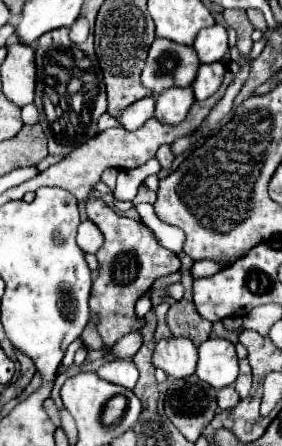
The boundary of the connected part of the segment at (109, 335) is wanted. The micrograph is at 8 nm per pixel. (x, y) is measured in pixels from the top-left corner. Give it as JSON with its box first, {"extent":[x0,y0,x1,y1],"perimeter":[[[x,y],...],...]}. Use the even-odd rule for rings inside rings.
{"extent":[87,197,181,347],"perimeter":[[[91,197],[87,201],[87,215],[105,235],[105,243],[97,251],[99,277],[93,281],[89,307],[91,307],[91,315],[97,315],[99,319],[97,329],[103,343],[107,347],[113,347],[123,335],[143,325],[143,321],[137,319],[133,313],[139,295],[143,295],[155,283],[155,279],[177,271],[181,263],[175,253],[159,245],[157,237],[145,223],[117,215],[111,207],[103,203],[103,199]]]}

